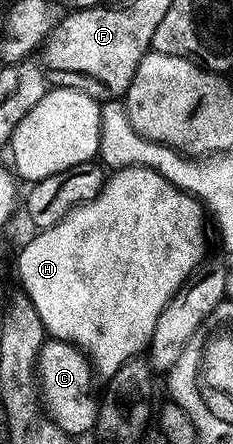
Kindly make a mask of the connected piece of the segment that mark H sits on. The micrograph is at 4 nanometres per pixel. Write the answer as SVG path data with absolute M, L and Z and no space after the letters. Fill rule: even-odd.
M122 167L113 170L104 180L104 187L90 201L78 205L70 213L66 213L54 224L53 227L45 227L35 232L36 236L25 245L16 259L16 275L20 278L19 290L28 296L29 302L38 313L45 332L53 339L61 339L72 343L82 352L91 364L93 372L102 377L101 380L110 380L118 372L118 369L129 359L135 358L143 352L150 341L150 333L154 329L154 321L158 321L158 313L172 299L173 294L185 281L201 266L204 255L204 246L208 239L204 236L204 219L206 223L205 208L192 195L187 195L182 189L178 189L166 177L159 175L149 167Z

